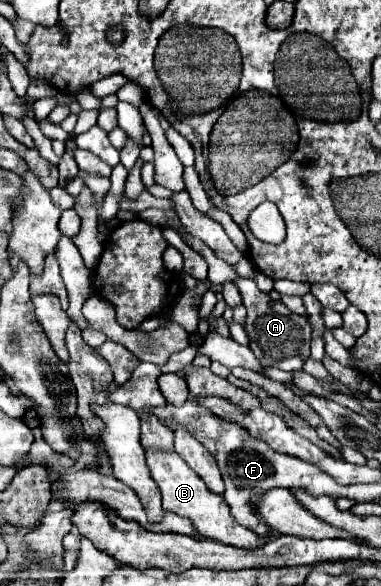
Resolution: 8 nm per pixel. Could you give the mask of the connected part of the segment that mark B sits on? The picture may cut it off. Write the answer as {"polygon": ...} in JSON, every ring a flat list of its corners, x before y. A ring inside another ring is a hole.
{"polygon":[[147,452,147,466,163,494,163,510,169,510,181,518,189,518,193,528,207,540,245,550,255,550,261,546,261,540,255,532,243,528,237,524,237,520,233,520,223,496,209,492,205,482,191,468,187,468,187,464,177,458,175,452]]}

